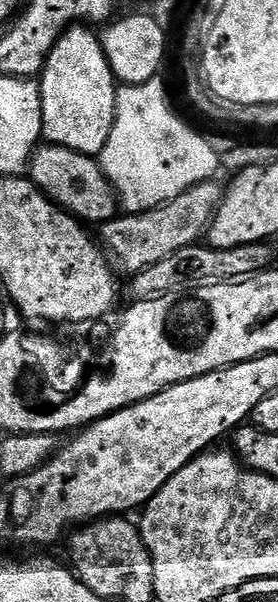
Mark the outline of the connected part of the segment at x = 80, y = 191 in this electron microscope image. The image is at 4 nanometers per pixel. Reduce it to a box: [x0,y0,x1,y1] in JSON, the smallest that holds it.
[29,145,121,224]

